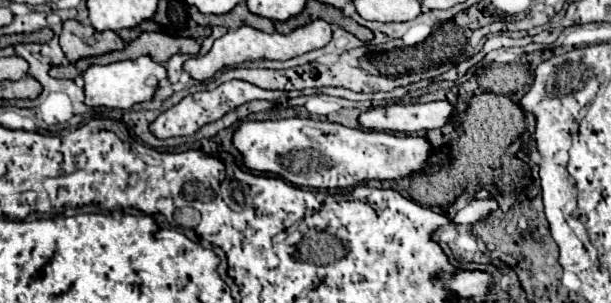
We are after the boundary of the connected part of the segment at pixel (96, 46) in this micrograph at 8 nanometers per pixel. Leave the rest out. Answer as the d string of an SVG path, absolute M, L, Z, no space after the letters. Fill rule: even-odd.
M67 19L63 23L63 31L59 35L59 45L71 63L75 63L77 59L83 59L83 57L121 51L125 47L123 39L115 31L99 33L93 27L83 25L75 19Z

